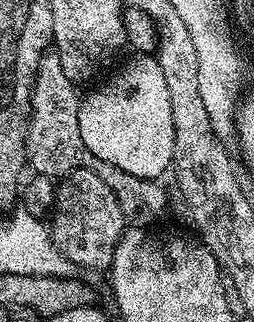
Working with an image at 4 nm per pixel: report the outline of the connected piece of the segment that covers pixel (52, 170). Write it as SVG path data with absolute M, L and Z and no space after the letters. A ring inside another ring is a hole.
M47 51L42 54L38 71L34 75L34 88L30 90L30 119L26 127L26 160L35 174L51 179L61 179L76 169L91 169L104 183L108 183L112 195L120 203L123 218L134 223L150 223L166 209L166 189L161 180L140 175L128 175L128 171L120 171L112 163L104 159L96 159L88 147L84 147L84 139L80 139L80 104L79 86L68 75L64 75L64 67L60 67L57 52Z

